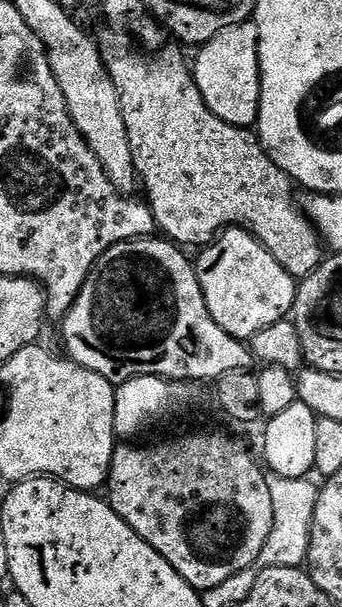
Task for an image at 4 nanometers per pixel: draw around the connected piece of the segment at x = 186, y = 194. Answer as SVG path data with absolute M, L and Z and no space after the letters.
M128 36L100 39L98 46L121 102L121 118L125 118L125 134L129 134L135 171L141 188L147 191L145 199L151 206L156 229L176 245L206 246L224 230L232 226L242 228L260 240L289 275L302 278L313 274L325 259L325 245L297 203L297 196L295 200L296 189L291 177L271 161L254 131L234 128L211 113L195 85L192 65L183 61L178 47L164 47L158 53L159 64L150 64L141 53L131 49L132 37Z

